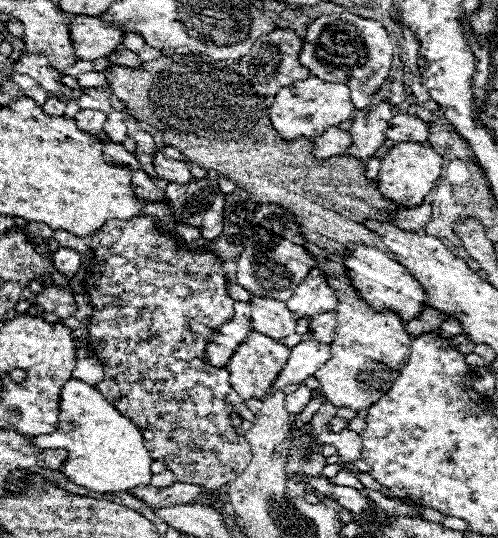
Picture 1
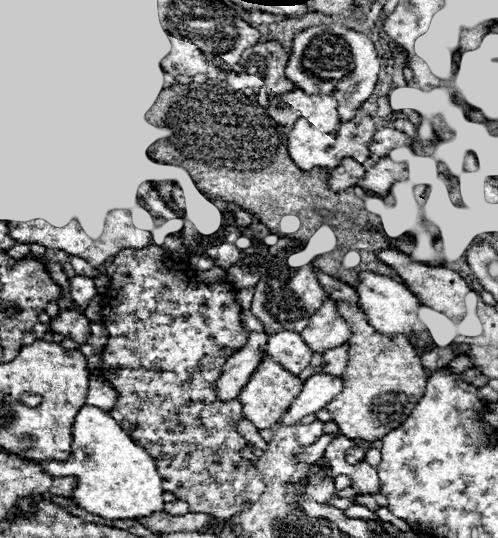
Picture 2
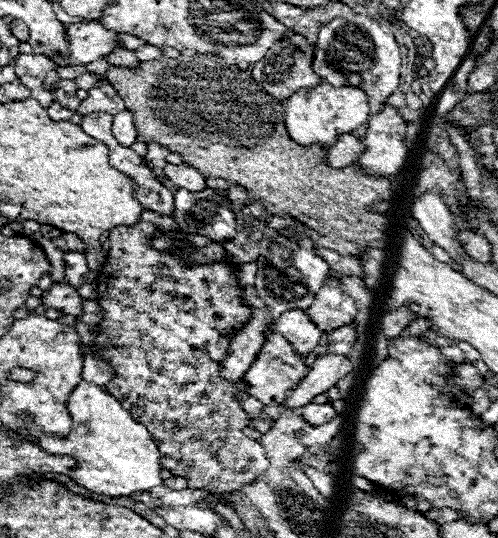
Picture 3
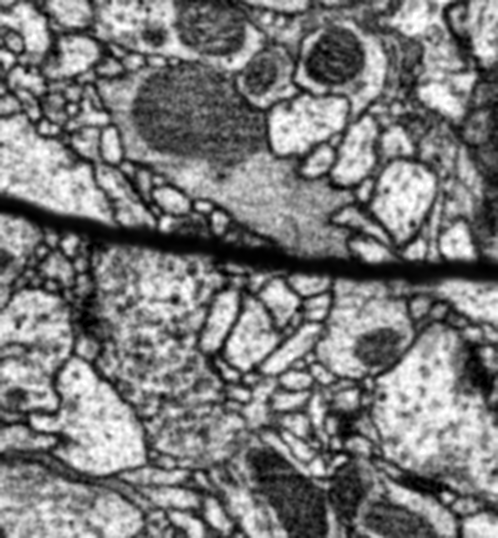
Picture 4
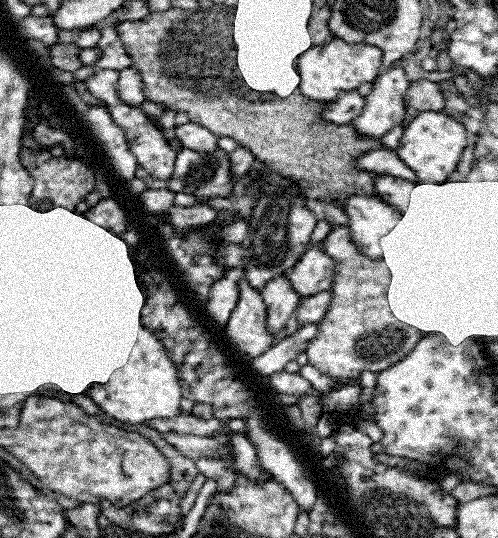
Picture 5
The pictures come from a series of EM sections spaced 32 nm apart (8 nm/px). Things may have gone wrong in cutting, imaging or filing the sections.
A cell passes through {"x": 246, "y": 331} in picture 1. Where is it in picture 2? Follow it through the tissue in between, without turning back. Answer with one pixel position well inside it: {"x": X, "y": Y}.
{"x": 237, "y": 374}

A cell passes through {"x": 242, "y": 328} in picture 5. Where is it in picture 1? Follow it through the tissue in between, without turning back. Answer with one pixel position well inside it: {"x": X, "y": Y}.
{"x": 255, "y": 367}

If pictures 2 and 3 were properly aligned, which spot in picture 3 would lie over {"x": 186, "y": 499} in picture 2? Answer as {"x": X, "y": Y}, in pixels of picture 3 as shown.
{"x": 186, "y": 475}

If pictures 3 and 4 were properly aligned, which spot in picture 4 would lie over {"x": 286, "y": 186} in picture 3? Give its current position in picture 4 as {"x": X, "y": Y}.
{"x": 266, "y": 201}

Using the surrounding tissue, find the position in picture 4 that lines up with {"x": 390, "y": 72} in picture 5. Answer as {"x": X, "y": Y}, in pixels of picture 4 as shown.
{"x": 359, "y": 121}

